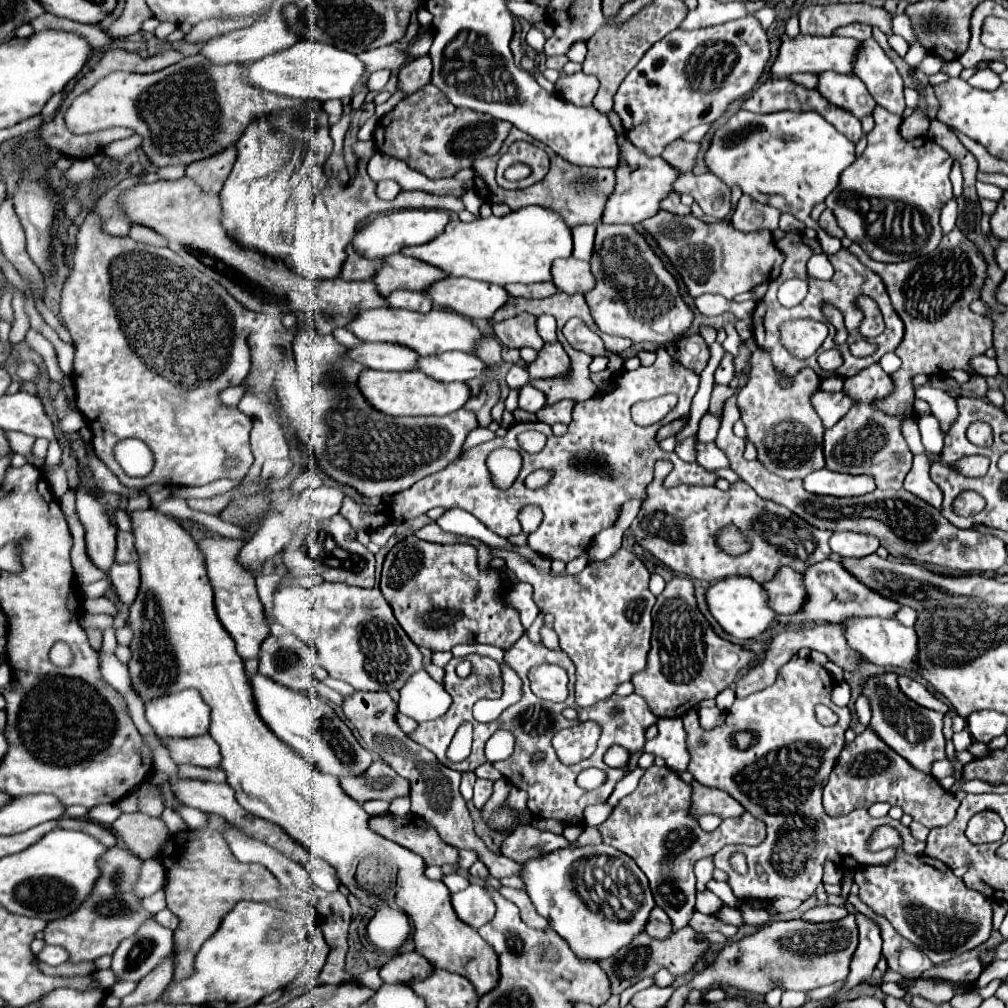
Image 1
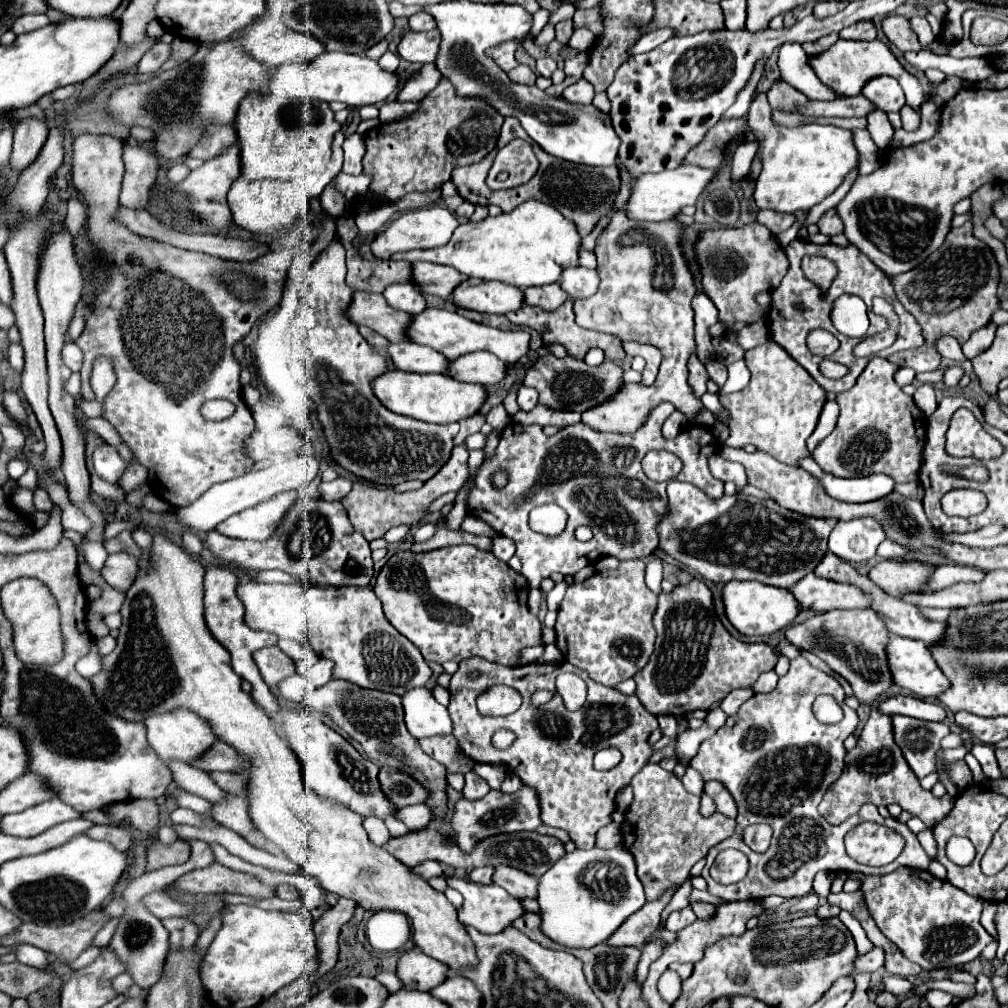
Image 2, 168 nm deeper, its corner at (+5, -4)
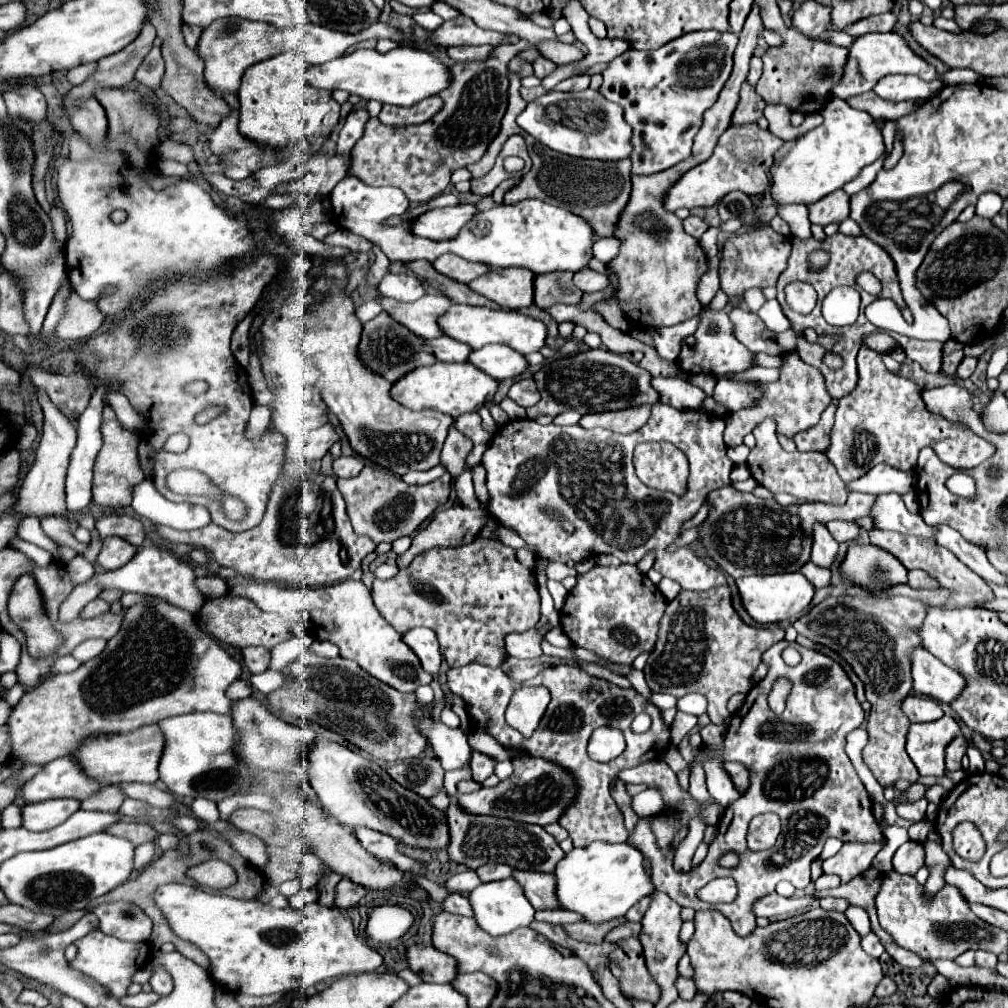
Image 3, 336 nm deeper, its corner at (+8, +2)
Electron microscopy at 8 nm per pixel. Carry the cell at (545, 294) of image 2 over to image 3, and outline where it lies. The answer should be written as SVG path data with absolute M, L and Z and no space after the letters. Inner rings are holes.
M549 272L535 280L535 304L551 308L553 304L579 304L583 292L573 284L573 272Z

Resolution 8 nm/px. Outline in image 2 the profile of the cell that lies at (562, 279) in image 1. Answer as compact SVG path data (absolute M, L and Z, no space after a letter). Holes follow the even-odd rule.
M568 268L564 270L564 274L560 276L560 286L562 290L568 292L568 296L572 296L572 300L576 298L588 298L592 294L596 294L598 290L598 274L596 270L588 270L588 268Z

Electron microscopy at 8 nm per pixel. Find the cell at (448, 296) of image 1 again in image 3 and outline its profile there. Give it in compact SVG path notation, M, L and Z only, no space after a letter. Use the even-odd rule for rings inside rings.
M499 268L469 286L503 308L521 310L533 304L533 282L535 276L527 268Z

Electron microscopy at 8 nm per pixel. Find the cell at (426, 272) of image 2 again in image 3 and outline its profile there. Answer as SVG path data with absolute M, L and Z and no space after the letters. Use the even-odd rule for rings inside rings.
M443 254L435 260L435 270L453 278L453 280L459 280L463 284L469 284L471 280L487 274L491 270L489 264L481 264L481 262L471 262L471 260L465 260L457 254Z

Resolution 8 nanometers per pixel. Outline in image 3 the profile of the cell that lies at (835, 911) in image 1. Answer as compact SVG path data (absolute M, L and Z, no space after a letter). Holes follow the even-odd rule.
M821 898L819 900L819 906L823 910L837 910L837 912L845 912L849 908L849 902L847 900L841 900L841 898Z

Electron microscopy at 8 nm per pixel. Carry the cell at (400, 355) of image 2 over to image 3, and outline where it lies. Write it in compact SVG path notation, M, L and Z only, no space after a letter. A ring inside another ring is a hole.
M449 336L429 340L429 346L431 346L433 354L437 356L437 360L441 360L441 362L467 362L469 354L473 352L473 348L469 348L469 344L461 344L459 340L453 340Z

